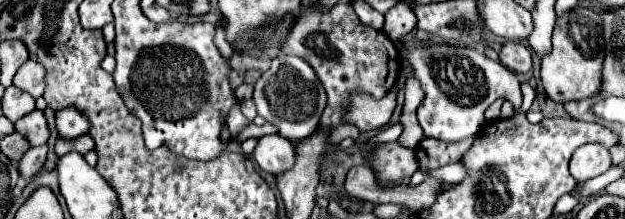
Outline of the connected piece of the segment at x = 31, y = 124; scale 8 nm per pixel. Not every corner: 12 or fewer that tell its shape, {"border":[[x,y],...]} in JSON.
{"border":[[34,109],[16,121],[16,131],[32,145],[50,137],[44,111]]}

